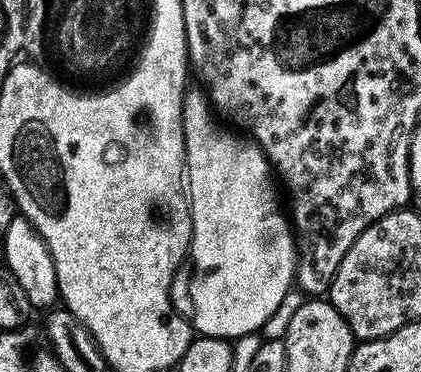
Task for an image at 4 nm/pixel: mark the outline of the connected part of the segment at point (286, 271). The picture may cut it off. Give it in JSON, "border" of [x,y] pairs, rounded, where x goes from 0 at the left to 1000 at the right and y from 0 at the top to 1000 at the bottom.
{"border":[[[449,239],[437,255],[437,444],[442,449],[442,543],[451,556],[451,573],[456,581],[456,656],[451,664],[456,761],[451,763],[451,796],[461,806],[461,844],[451,863],[468,901],[487,909],[539,909],[544,914],[558,914],[575,903],[584,903],[587,898],[618,892],[632,866],[641,858],[641,849],[651,849],[653,831],[660,828],[660,817],[670,815],[670,801],[679,796],[684,780],[696,777],[703,753],[708,664],[698,637],[698,610],[689,594],[686,578],[677,573],[677,567],[675,575],[665,567],[665,543],[656,535],[658,492],[651,487],[651,460],[637,422],[625,414],[606,382],[525,336],[525,331],[508,315],[508,298],[492,261],[487,261],[473,239],[466,242]]]}

